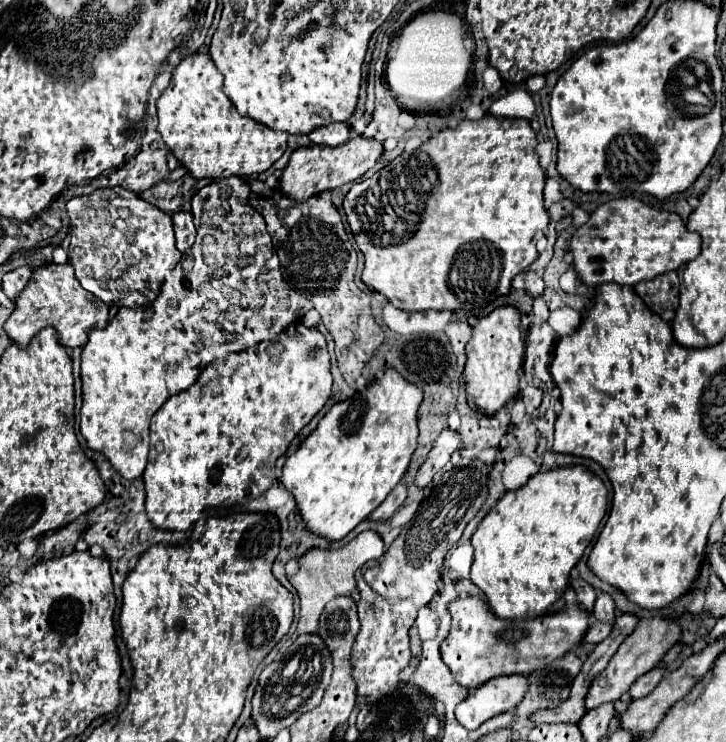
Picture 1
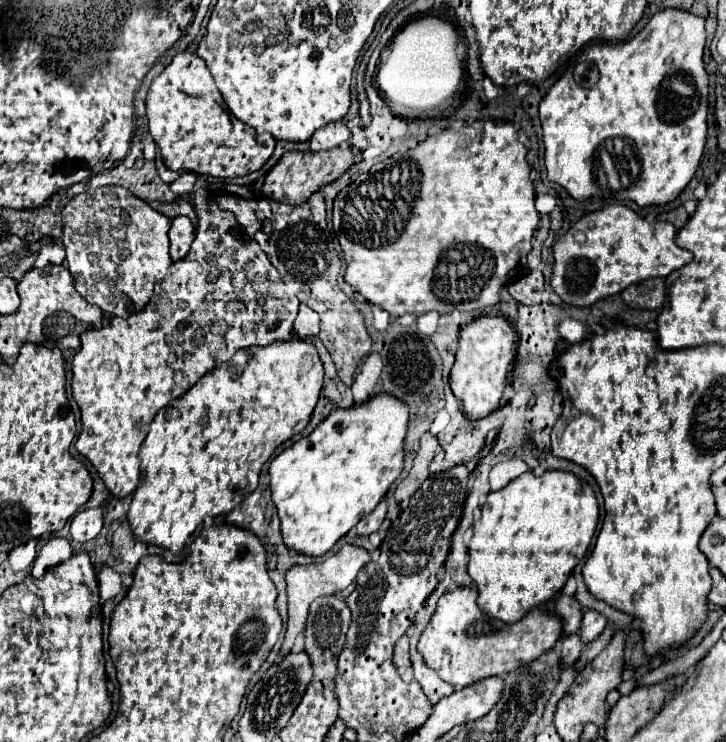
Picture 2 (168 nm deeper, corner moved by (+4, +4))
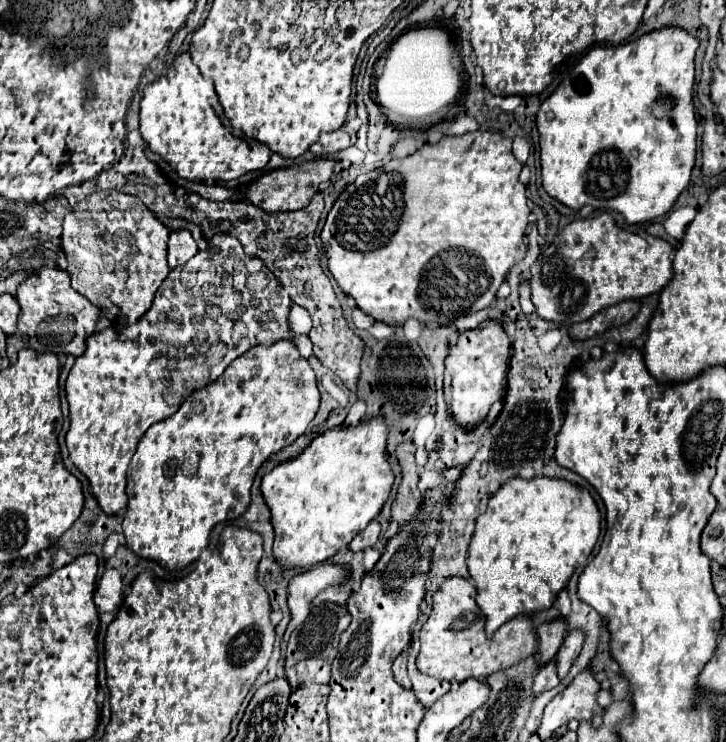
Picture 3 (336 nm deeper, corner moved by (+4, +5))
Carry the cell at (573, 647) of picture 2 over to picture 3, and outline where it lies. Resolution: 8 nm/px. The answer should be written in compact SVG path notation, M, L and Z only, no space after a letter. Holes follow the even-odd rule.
M550 660L534 676L534 694L550 690L550 688L554 688L558 684L560 684L560 678L558 678L558 672L556 672L556 660Z

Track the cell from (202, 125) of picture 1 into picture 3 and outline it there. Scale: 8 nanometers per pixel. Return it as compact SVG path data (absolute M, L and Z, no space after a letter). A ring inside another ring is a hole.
M188 52L180 54L168 72L144 88L140 102L140 132L148 148L162 156L180 178L226 182L252 170L262 170L272 152L266 144L248 144L236 138L220 120L214 82L204 78Z

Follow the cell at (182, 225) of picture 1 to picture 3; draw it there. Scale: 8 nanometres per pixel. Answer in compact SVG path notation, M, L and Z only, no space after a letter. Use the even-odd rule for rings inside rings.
M174 230L170 234L170 242L168 242L170 268L186 264L196 252L198 252L198 246L196 246L196 242L188 230Z

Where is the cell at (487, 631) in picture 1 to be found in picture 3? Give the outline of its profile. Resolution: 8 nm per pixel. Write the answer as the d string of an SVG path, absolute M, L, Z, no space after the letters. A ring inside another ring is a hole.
M448 578L432 600L434 610L420 630L422 648L416 658L416 666L422 674L448 682L464 682L468 678L486 680L486 676L510 668L538 652L538 636L532 628L532 620L526 614L506 622L494 634L486 634L486 616L476 604L476 588L466 578Z

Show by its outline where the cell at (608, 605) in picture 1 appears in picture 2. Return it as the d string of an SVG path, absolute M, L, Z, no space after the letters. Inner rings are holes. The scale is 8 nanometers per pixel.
M588 609L584 613L584 619L582 619L582 627L580 627L580 637L582 637L582 643L592 643L606 627L606 617L602 617L600 613Z

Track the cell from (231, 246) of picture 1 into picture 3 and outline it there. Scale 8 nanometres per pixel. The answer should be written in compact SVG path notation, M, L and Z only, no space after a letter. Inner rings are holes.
M220 232L208 242L206 250L200 250L182 268L170 270L164 294L154 298L152 308L136 324L120 326L112 322L113 328L86 338L86 352L76 358L66 380L66 398L70 404L66 446L70 460L90 480L92 492L106 514L118 514L118 510L126 508L126 470L142 434L154 422L172 416L192 392L216 380L234 358L252 346L274 344L284 338L290 340L290 334L294 336L288 322L290 294L262 260L256 270L252 270L252 262L258 260L244 252L236 236ZM196 366L198 378L192 378Z

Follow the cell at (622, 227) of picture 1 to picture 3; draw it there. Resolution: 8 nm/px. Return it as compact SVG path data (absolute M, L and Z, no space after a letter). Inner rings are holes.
M610 214L574 220L556 236L552 250L546 246L536 266L532 266L530 286L536 312L560 326L588 320L620 300L654 294L674 276L674 248L670 242L624 230Z

